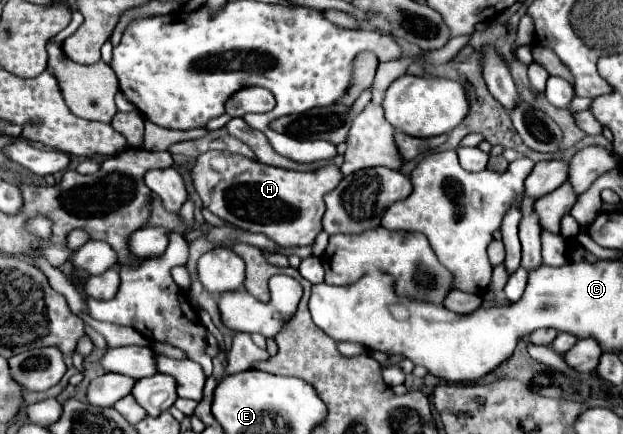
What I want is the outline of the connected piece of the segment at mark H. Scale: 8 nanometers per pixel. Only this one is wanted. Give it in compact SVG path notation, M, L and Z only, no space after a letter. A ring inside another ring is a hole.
M207 151L197 157L191 169L195 191L201 195L203 205L223 221L241 227L251 233L263 233L277 241L315 241L325 213L323 197L333 191L343 173L337 165L325 165L313 173L287 171L271 167L255 159L237 159L239 155L229 151ZM235 157L235 159L229 159ZM229 161L229 163L227 163ZM239 169L247 169L239 173Z

